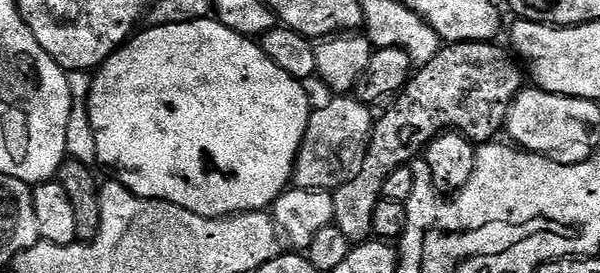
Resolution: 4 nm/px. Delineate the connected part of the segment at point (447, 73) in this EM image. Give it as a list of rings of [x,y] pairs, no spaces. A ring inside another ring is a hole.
[[[457,41],[445,44],[425,65],[413,72],[412,80],[400,90],[392,105],[384,114],[375,118],[372,137],[368,140],[368,150],[360,168],[332,193],[334,199],[334,224],[346,239],[353,243],[363,243],[372,237],[374,227],[374,207],[382,200],[382,183],[393,171],[403,165],[411,166],[427,149],[435,137],[445,131],[464,134],[473,143],[488,143],[508,124],[508,112],[514,99],[525,88],[526,77],[517,58],[507,48],[492,41]]]

